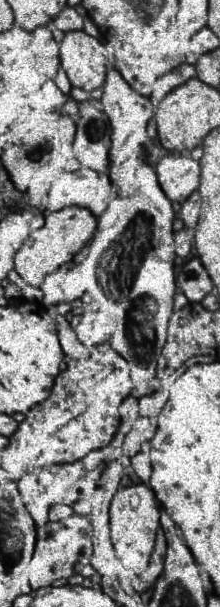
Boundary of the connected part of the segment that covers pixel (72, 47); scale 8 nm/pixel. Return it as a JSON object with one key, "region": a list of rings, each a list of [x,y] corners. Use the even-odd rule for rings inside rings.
{"region":[[[70,31],[60,41],[60,65],[72,87],[94,91],[104,85],[108,75],[108,55],[104,45],[84,31]]]}

